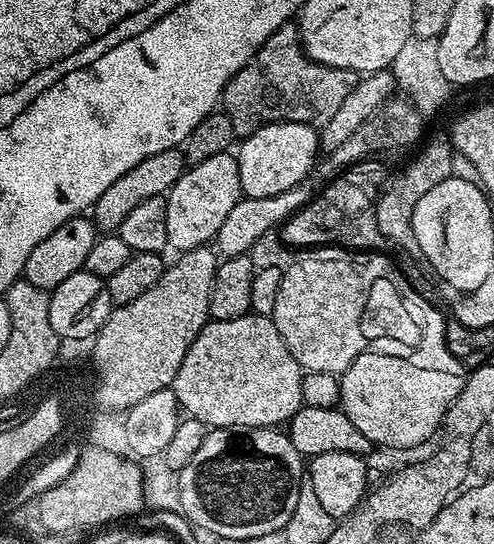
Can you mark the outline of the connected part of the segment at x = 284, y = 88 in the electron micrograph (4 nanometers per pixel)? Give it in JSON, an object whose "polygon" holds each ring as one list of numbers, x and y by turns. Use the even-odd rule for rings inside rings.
{"polygon":[[286,25,271,33,271,37,267,37,267,41,249,63,243,69,239,69,235,77,229,79,225,92,221,94,221,103,223,112,231,119,237,137,255,133,255,129,268,123,302,123,319,129,327,125,331,117,335,117,335,112,338,111,339,105,343,105,347,93,357,88,358,78,358,72,328,67,306,57,305,50,301,47,300,30,296,26]]}

